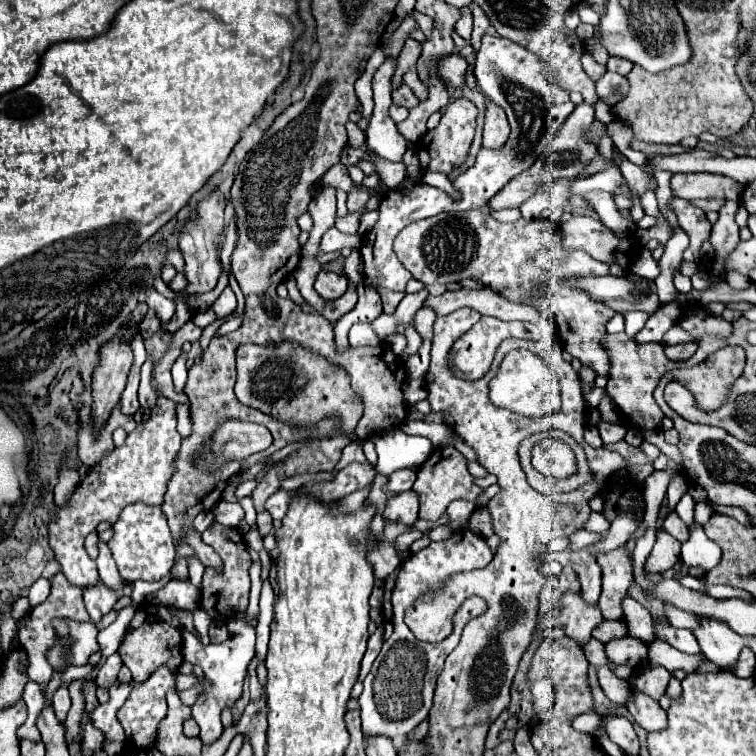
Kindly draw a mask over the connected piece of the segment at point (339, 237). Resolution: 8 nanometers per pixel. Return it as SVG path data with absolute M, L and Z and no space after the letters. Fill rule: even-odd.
M329 229L323 239L321 239L321 251L323 253L331 253L331 251L337 251L337 249L345 249L345 247L359 247L361 243L361 237L359 235L345 235L337 229Z

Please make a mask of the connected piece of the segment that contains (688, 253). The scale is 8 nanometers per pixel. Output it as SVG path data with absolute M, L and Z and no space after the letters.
M675 197L671 205L673 205L673 211L677 213L679 225L685 229L685 233L691 239L689 247L685 249L685 261L699 261L699 247L705 239L709 239L709 233L711 233L709 219L705 217L705 211L693 205L691 201Z

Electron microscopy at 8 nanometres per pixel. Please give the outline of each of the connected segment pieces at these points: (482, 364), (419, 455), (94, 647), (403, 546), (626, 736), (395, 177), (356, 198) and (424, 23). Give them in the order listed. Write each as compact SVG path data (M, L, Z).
M481 317L479 323L475 323L463 337L459 337L451 349L451 361L453 367L461 373L463 379L481 379L493 361L493 355L499 347L501 341L509 339L509 337L519 337L519 339L539 339L539 333L535 329L535 325L531 323L523 323L523 321L497 321L497 317Z
M389 429L389 433L381 433L371 437L377 449L377 473L389 477L391 473L405 467L419 467L427 461L433 451L433 443L429 437L407 435L401 429Z
M63 619L69 627L69 645L65 639L55 635L55 643L47 651L47 661L53 669L61 669L63 665L87 665L89 657L99 651L97 627L93 621L69 621Z
M413 530L409 533L401 534L395 539L394 545L396 546L403 560L410 556L410 545L417 539L420 539L422 536L423 533Z
M609 715L605 717L605 731L613 743L617 743L625 753L639 755L639 741L635 735L635 729L629 719L621 715Z
M375 157L375 163L377 163L381 181L391 189L397 189L403 183L403 179L407 177L407 169L403 163L389 163L389 161L383 161L381 157Z
M351 191L349 197L347 197L347 207L349 207L349 213L355 213L355 211L363 211L365 205L369 201L369 193L367 191Z
M412 10L408 15L413 15L417 23L419 23L419 27L421 27L421 31L429 37L431 35L431 31L433 31L433 27L435 27L435 21L431 19L431 17L427 17L427 15L421 14L416 10Z

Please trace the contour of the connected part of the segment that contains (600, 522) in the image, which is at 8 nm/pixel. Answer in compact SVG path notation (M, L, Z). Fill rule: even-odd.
M592 512L588 521L584 524L584 529L593 532L603 532L610 528L611 523L600 512Z

